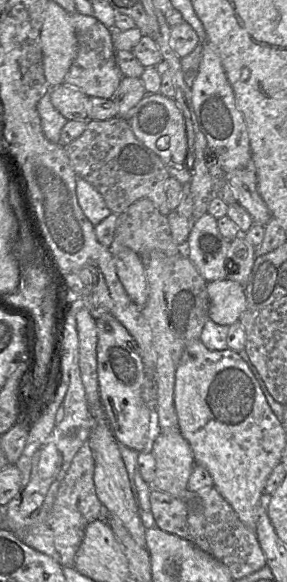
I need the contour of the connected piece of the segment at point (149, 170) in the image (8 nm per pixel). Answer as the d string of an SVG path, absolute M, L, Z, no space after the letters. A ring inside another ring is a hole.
M119 116L91 120L83 134L65 148L77 177L92 184L112 212L121 214L142 198L150 199L163 215L171 212L165 193L170 174L161 158L137 139L128 120Z

